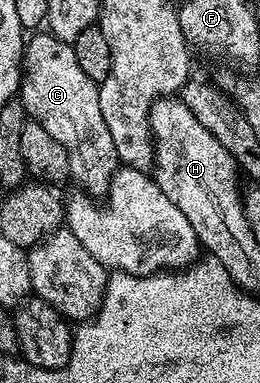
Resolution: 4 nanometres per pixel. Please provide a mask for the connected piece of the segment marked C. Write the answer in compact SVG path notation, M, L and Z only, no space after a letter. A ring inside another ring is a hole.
M46 30L35 35L39 34L25 44L18 99L22 100L28 117L45 126L45 130L65 146L70 179L75 179L79 183L76 185L92 197L106 197L120 162L113 146L113 134L109 134L109 126L105 126L105 117L101 114L99 84L77 66L77 54L68 41Z

